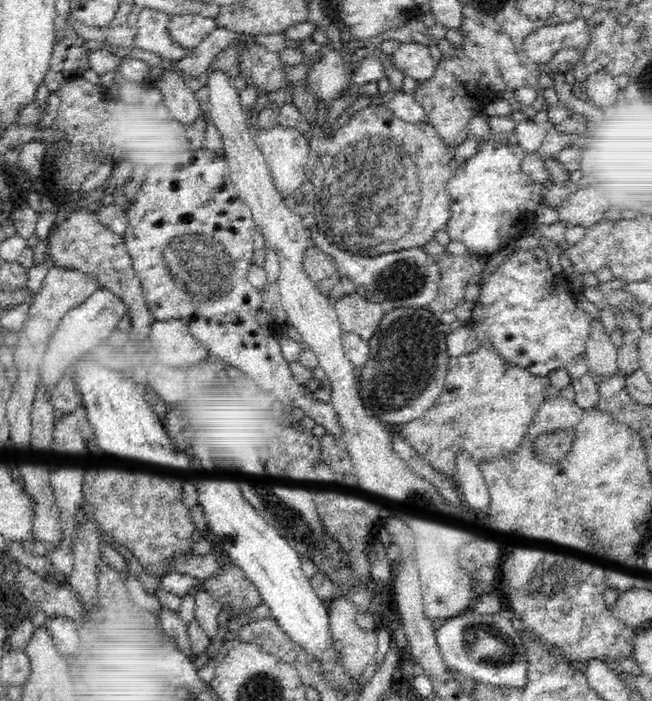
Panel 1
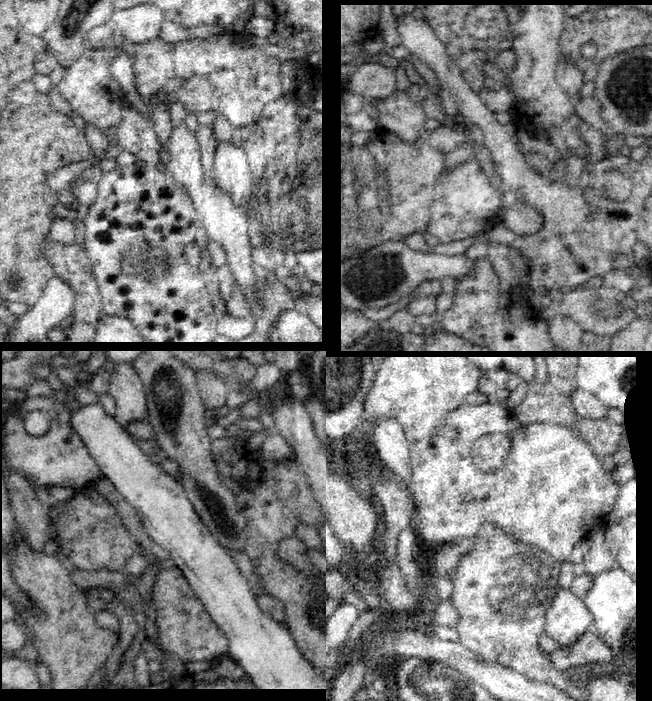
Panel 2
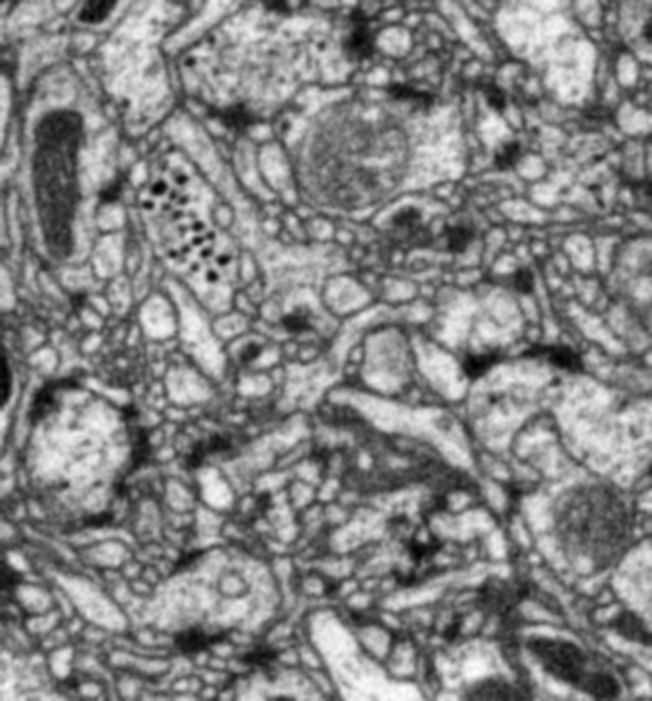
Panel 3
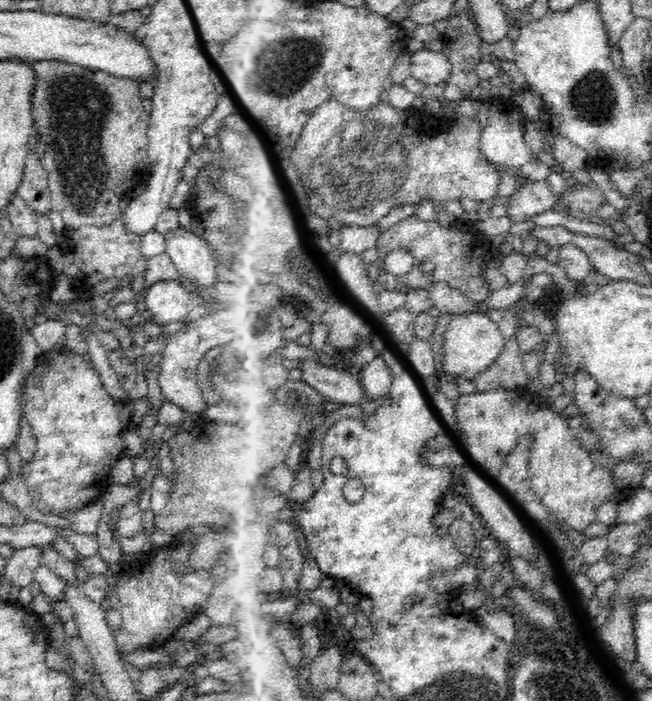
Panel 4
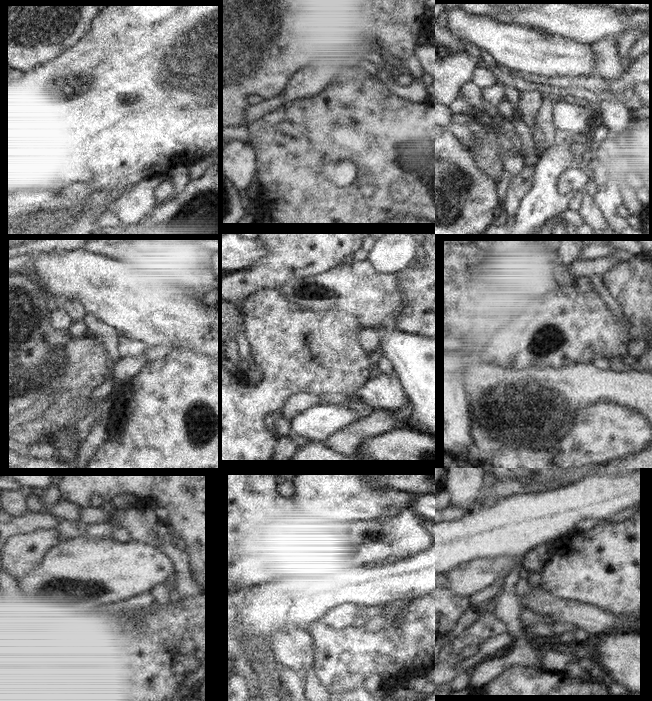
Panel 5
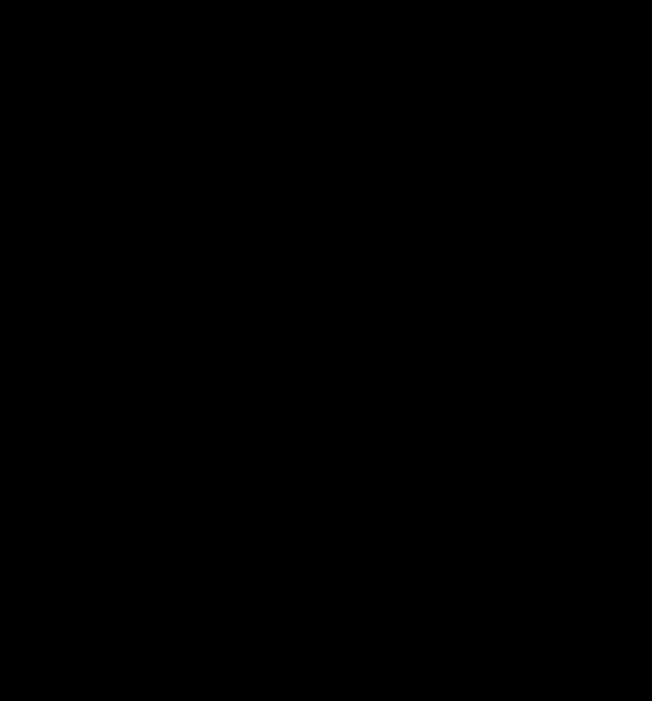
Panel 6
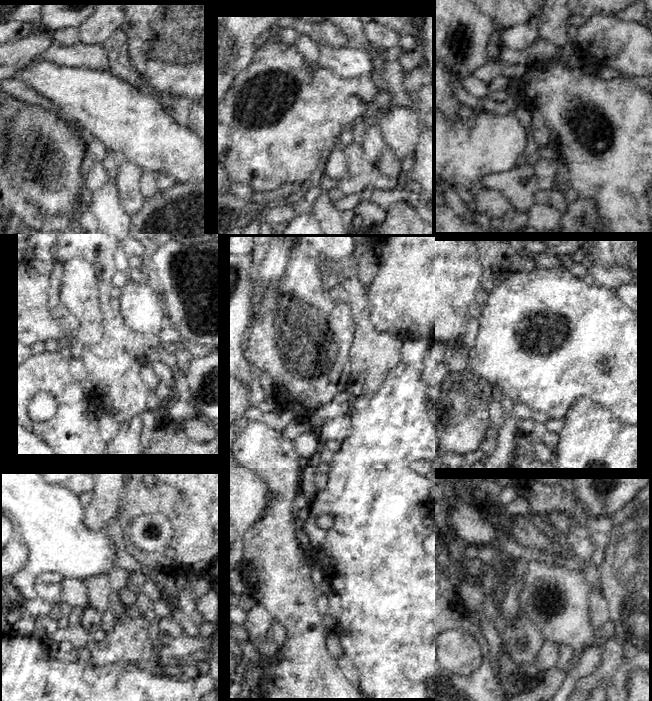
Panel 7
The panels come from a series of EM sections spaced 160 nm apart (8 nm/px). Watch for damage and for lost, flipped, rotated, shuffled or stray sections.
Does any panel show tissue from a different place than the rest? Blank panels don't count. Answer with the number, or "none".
5

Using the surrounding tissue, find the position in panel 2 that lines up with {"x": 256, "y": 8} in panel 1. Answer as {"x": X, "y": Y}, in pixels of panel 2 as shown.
{"x": 196, "y": 8}

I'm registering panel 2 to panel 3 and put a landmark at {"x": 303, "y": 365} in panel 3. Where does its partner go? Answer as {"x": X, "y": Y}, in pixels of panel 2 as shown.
{"x": 261, "y": 393}

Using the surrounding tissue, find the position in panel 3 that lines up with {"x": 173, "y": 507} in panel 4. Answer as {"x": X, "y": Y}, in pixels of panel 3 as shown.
{"x": 191, "y": 518}

